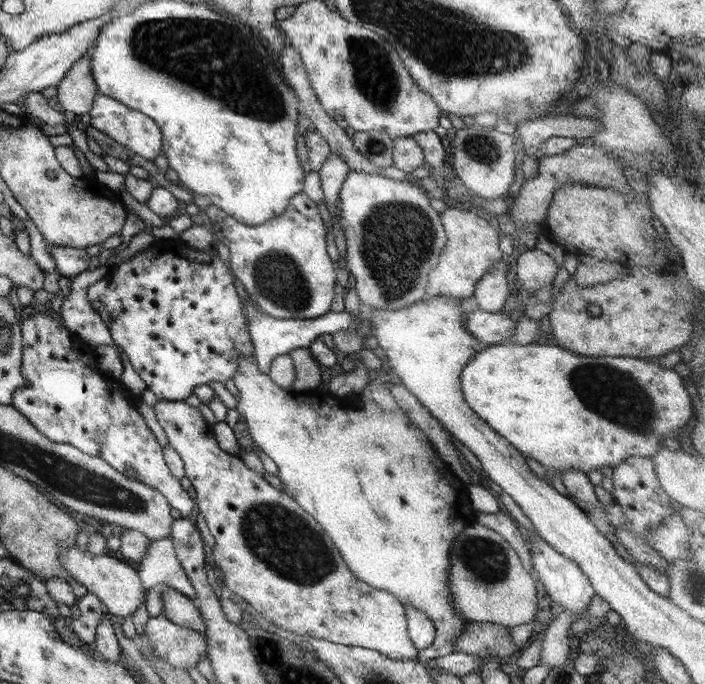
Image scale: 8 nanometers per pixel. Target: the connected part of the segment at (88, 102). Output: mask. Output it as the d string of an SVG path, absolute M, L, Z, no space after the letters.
M88 56L80 58L57 86L58 102L70 117L88 114L98 93Z

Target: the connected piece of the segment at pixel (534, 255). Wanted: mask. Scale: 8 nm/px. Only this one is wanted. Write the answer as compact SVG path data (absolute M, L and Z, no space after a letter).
M537 248L522 253L516 260L516 266L517 280L530 294L546 283L553 283L559 271L554 259Z

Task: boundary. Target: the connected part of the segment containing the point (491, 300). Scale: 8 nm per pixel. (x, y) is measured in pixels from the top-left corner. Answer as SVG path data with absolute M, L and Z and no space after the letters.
M498 262L490 268L490 272L482 276L477 282L474 298L478 302L478 308L486 312L498 312L504 308L510 292L508 279L508 262Z

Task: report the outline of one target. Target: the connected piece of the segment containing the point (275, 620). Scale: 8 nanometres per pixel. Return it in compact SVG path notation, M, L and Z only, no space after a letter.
M162 399L153 408L168 436L169 446L182 457L185 476L196 492L198 510L216 539L216 545L209 550L209 560L214 568L222 570L227 594L246 606L265 625L272 626L280 633L292 632L326 639L334 644L364 647L392 660L416 659L419 650L408 634L404 605L392 593L376 589L356 577L312 515L286 491L273 488L263 476L252 472L240 456L221 450L212 426L206 423L198 409L184 401Z

